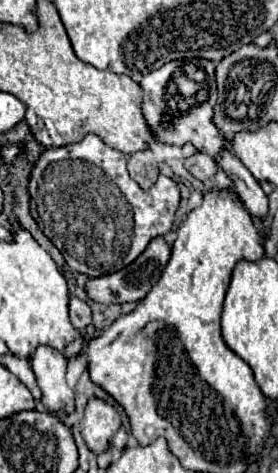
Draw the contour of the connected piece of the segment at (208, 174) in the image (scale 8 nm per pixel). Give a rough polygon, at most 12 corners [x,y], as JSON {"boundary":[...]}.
{"boundary":[[195,152],[185,168],[199,180],[209,180],[219,170],[213,156]]}

